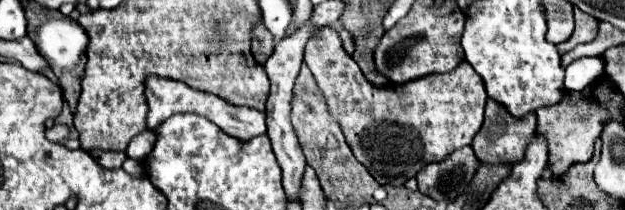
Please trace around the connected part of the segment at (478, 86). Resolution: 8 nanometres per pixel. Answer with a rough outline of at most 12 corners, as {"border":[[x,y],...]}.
{"border":[[329,26],[304,61],[359,163],[399,187],[471,145],[487,93],[451,73],[375,87]]}

